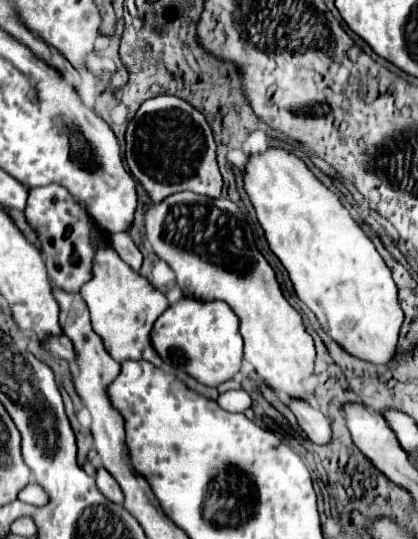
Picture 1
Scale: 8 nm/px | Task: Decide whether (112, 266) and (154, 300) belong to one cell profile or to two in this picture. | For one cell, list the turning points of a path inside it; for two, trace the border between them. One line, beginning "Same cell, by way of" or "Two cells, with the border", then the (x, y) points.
Same cell, by way of (118, 292)

